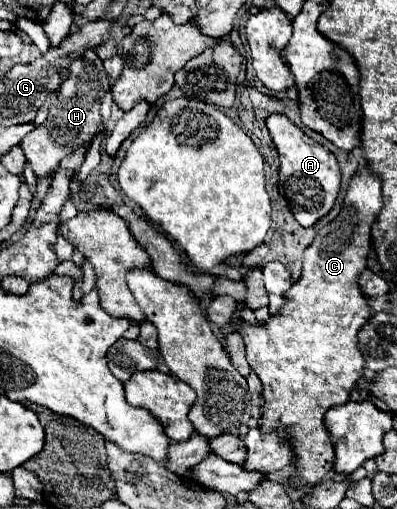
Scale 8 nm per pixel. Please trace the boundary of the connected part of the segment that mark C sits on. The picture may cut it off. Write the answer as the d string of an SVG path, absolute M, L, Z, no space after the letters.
M365 165L351 179L341 213L329 225L319 229L313 243L305 249L303 273L299 281L295 281L293 287L287 291L289 297L281 313L277 317L269 317L267 325L253 327L247 321L233 319L231 325L221 329L225 335L231 331L239 331L243 335L247 345L247 357L251 359L249 365L263 383L265 411L263 411L261 431L273 431L285 427L291 433L293 451L299 457L299 473L291 477L291 485L295 487L317 485L333 467L335 447L333 441L329 441L329 431L325 427L325 411L333 405L347 403L351 389L363 377L365 357L359 351L357 333L369 321L371 309L369 309L369 297L361 291L359 277L367 269L367 255L373 247L371 225L375 223L379 211L381 211L381 179L377 177L377 173L369 169L369 165Z

